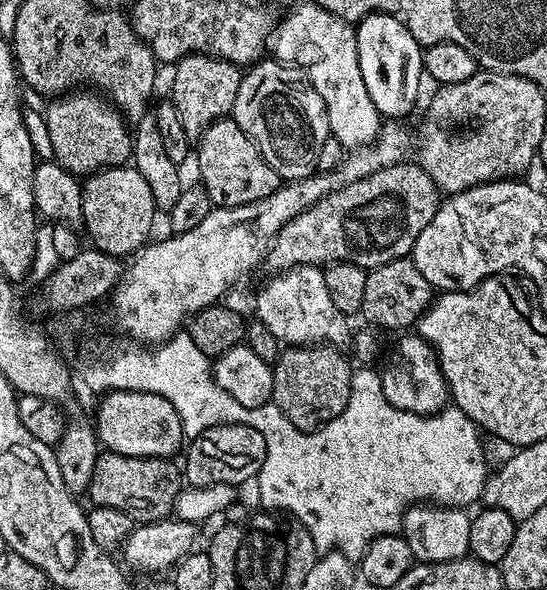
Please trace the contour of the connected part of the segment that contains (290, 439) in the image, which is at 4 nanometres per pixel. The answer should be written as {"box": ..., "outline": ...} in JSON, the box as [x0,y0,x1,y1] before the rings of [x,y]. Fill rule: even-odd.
{"box":[117,330,491,563],"outline":[[[178,330],[155,348],[145,347],[145,357],[149,357],[149,373],[145,373],[145,361],[121,361],[121,365],[133,365],[133,369],[125,369],[125,377],[121,377],[125,385],[117,385],[117,390],[143,391],[167,399],[178,412],[188,440],[215,426],[255,427],[255,431],[259,431],[267,443],[263,467],[255,478],[260,508],[297,517],[299,523],[307,527],[319,551],[336,551],[357,563],[367,551],[370,541],[402,532],[403,514],[412,505],[432,503],[470,507],[481,501],[481,492],[485,490],[485,480],[489,477],[491,465],[485,462],[485,449],[481,446],[483,433],[479,426],[456,407],[446,407],[428,415],[396,409],[387,403],[383,395],[381,374],[376,368],[358,368],[351,379],[350,398],[342,413],[337,418],[330,418],[320,429],[304,433],[293,427],[279,407],[272,403],[249,408],[236,402],[219,387],[213,377],[210,358],[199,350],[186,330]],[[161,353],[173,353],[173,369],[161,369]],[[145,377],[153,377],[153,385],[149,385]]]}

